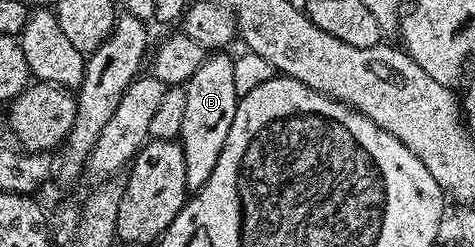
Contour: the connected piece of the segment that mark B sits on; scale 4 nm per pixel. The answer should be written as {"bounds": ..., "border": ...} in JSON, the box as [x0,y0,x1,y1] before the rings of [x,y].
{"bounds":[178,53,238,189],"border":[[[228,53],[209,54],[184,87],[186,113],[182,116],[178,142],[186,157],[186,181],[192,189],[206,185],[210,173],[214,173],[222,145],[226,145],[226,133],[230,133],[230,125],[234,125],[238,96],[234,89],[233,56],[224,54]]]}

